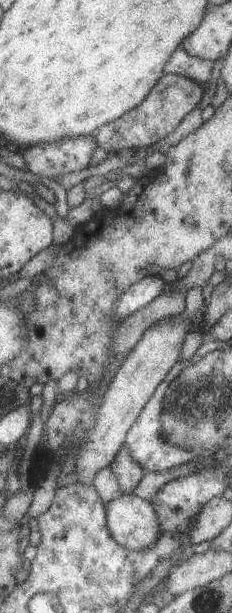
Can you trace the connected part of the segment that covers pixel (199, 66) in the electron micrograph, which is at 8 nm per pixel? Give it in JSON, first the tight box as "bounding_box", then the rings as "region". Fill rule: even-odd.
{"bounding_box":[164,47,213,88],"region":[[[181,47],[176,48],[164,64],[164,74],[174,74],[190,78],[202,87],[206,88],[213,61],[203,60],[201,57],[188,55]]]}

